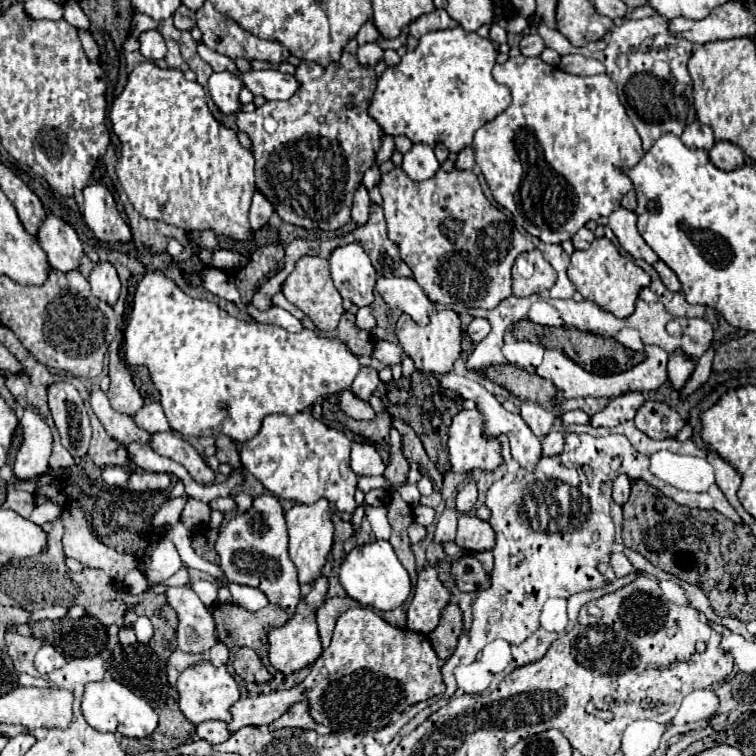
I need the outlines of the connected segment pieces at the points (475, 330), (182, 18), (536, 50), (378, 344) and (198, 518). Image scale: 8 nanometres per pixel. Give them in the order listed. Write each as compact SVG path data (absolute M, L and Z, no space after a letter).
M474 317L472 323L470 323L468 329L466 329L466 333L470 335L470 339L472 339L474 343L482 341L482 339L488 335L488 331L490 331L490 323L488 323L486 319L482 319L482 317Z
M180 5L180 7L176 9L176 13L174 13L174 25L176 25L176 29L180 29L180 31L190 31L190 29L196 25L196 17L194 17L194 13L192 13L188 7Z
M528 33L528 35L524 35L522 41L520 41L520 51L522 51L522 55L526 55L526 57L538 57L538 55L542 53L542 49L544 49L544 41L542 41L540 35Z
M374 341L372 357L382 361L384 365L396 365L400 363L400 347L390 341Z
M188 499L180 521L188 529L194 529L194 527L200 527L200 525L208 525L208 519L210 519L210 507L206 503L202 503L202 501Z

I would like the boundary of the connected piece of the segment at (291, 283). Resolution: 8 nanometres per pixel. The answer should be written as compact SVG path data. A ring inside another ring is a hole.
M304 255L296 261L294 271L290 273L290 279L284 283L284 295L290 303L294 303L298 309L302 309L320 331L334 331L344 309L342 309L342 297L332 285L332 277L328 273L328 261L324 257L310 257Z

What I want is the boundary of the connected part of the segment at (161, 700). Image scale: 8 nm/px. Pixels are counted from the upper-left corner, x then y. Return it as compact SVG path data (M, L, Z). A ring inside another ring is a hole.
M164 605L164 609L160 609L152 617L152 623L154 623L154 637L150 643L134 643L130 647L116 647L112 651L110 665L108 665L108 671L114 679L124 683L132 693L140 695L144 701L148 701L152 705L152 709L160 715L160 723L152 735L148 735L144 739L122 737L120 745L122 745L124 753L128 753L128 755L136 755L136 753L142 753L148 749L174 749L174 747L186 743L188 737L192 737L192 733L194 733L194 725L178 709L178 691L168 683L168 677L166 677L168 651L172 653L172 649L176 645L174 631L178 627L178 615L172 607Z

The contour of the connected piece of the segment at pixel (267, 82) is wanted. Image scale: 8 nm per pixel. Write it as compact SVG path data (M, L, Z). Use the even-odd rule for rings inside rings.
M246 71L240 73L244 87L252 91L252 95L262 95L264 99L290 99L298 83L292 75L284 75L280 71Z

